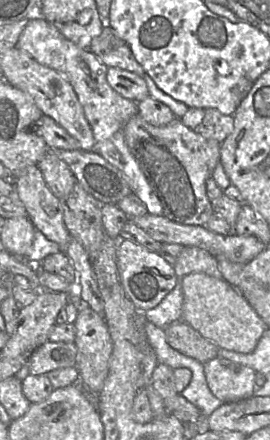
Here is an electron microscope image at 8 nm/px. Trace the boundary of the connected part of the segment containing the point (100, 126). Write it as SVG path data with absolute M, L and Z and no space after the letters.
M34 16L28 20L16 47L40 64L54 69L66 77L72 85L92 129L95 141L93 151L99 153L123 173L132 192L145 204L148 213L156 216L162 215L161 202L129 150L124 137L124 126L130 118L138 114L138 104L123 98L111 88L106 78L108 67L89 49L79 48L68 40L42 16Z

